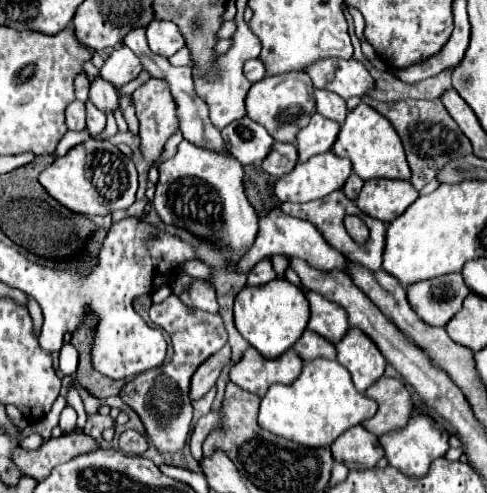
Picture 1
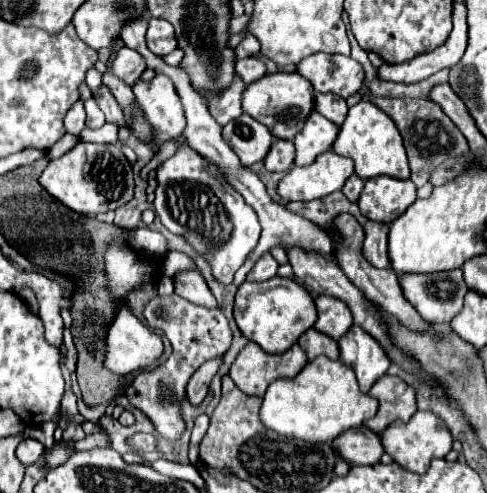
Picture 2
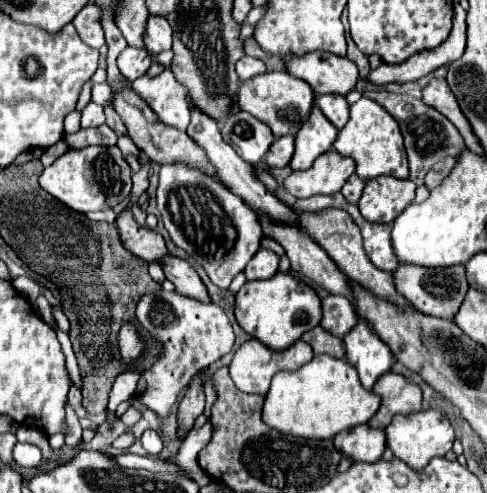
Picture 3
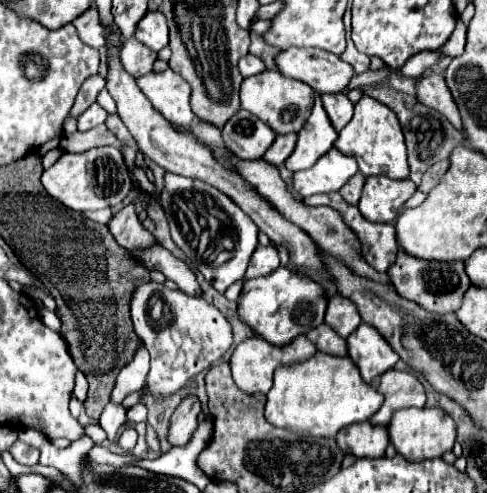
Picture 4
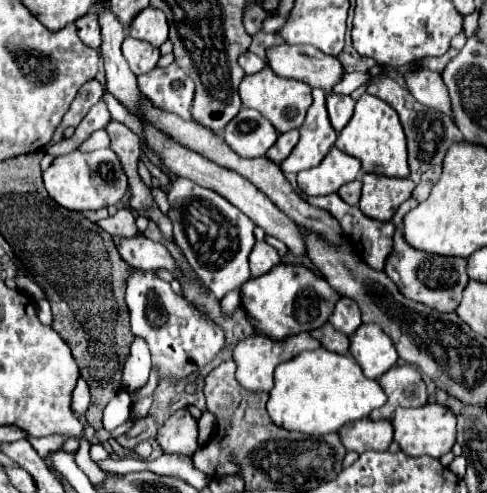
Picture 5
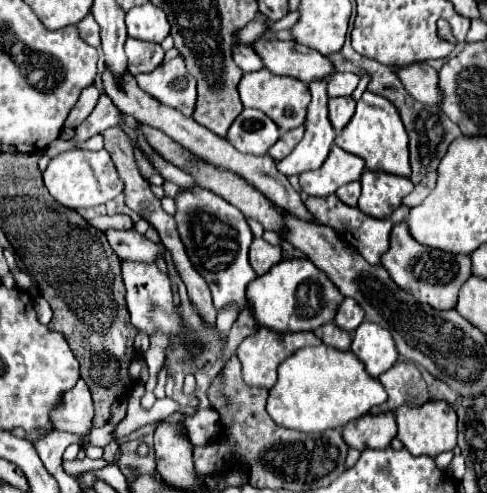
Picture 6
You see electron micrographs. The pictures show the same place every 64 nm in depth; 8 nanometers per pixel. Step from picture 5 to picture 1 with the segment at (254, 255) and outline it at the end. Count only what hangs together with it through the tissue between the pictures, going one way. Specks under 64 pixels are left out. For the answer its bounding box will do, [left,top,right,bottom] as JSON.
[248,258,276,286]

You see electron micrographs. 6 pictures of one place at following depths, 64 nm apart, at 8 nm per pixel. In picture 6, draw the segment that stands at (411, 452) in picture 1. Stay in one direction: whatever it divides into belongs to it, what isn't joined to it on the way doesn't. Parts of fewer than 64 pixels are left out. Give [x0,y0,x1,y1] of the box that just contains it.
[396,400,458,458]

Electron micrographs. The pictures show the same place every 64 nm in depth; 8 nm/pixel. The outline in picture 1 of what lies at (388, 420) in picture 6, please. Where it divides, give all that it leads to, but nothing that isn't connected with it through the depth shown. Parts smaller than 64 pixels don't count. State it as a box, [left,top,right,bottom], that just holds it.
[330,426,384,470]

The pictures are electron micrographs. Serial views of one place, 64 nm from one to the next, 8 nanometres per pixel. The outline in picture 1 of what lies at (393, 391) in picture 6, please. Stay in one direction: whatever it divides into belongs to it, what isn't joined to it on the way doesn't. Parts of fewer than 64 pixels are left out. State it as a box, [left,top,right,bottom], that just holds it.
[362,376,414,436]

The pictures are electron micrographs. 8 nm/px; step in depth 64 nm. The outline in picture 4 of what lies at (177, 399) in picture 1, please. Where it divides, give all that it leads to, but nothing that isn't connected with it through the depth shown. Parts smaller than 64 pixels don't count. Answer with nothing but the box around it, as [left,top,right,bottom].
[130,282,232,400]

